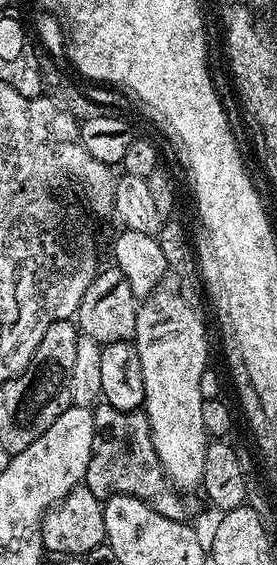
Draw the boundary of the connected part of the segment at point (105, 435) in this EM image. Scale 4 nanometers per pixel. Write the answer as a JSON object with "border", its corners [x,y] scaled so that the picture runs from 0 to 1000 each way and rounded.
{"border":[[[368,712],[336,724],[336,731],[339,773],[318,811],[307,864],[332,867],[332,874],[347,874],[372,888],[397,878],[462,874],[477,881],[505,881],[549,896],[563,910],[592,910],[592,917],[668,922],[671,885],[657,880],[668,876],[588,837],[523,727],[451,729]]]}

